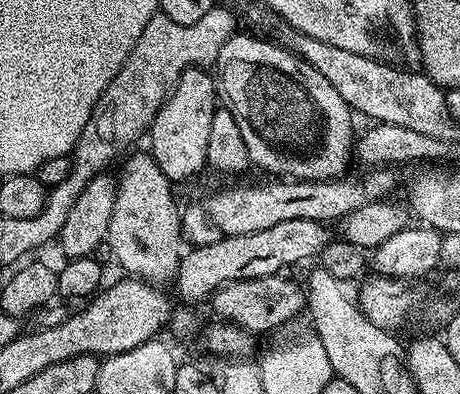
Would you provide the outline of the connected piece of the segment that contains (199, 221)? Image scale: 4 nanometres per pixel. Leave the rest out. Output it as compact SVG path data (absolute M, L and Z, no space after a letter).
M380 166L369 171L365 180L348 180L349 178L337 178L334 180L294 180L280 178L277 184L256 184L253 188L224 188L221 192L212 192L201 200L193 202L189 208L182 212L182 232L189 245L199 246L222 242L222 238L230 238L238 234L250 234L254 230L266 230L266 226L275 226L278 222L286 222L290 218L310 218L321 222L339 222L349 216L358 206L367 204L373 200L383 200L391 197L396 188L396 176L391 167Z

